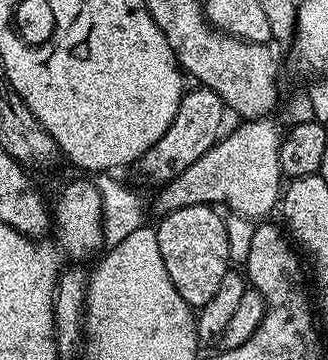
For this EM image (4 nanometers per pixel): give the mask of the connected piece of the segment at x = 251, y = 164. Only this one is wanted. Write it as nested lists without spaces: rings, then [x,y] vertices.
[[[269,116],[243,120],[234,130],[227,132],[192,167],[179,177],[161,186],[154,209],[158,215],[176,211],[180,207],[227,205],[231,214],[251,219],[266,219],[270,212],[277,210],[284,192],[284,174],[280,167],[280,147],[283,130]]]

